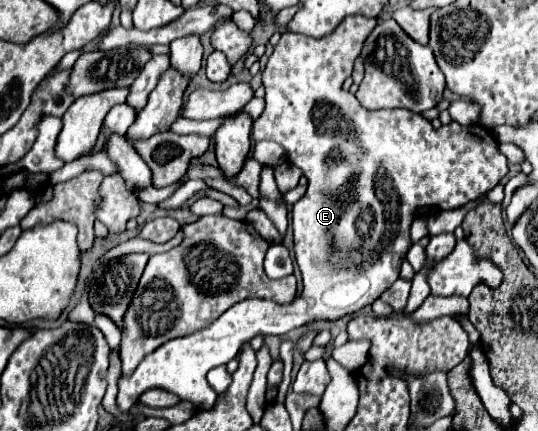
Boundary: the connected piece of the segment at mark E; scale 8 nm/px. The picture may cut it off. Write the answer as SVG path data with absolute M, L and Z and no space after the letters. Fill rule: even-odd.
M348 16L340 22L340 26L324 36L324 38L310 38L310 36L304 36L304 34L294 34L294 32L286 32L282 34L278 46L274 48L264 72L262 72L262 84L266 88L266 108L262 112L262 116L254 122L254 130L252 130L252 136L260 142L260 140L274 140L278 144L282 144L288 152L288 160L292 164L296 164L302 174L308 178L308 188L306 188L306 194L292 206L292 226L294 226L294 252L296 252L296 262L300 266L300 272L302 272L302 292L300 296L296 296L290 304L282 306L282 304L276 304L276 302L268 302L268 300L242 300L240 304L234 304L230 310L227 310L217 320L206 326L206 328L200 328L196 330L194 334L188 334L188 336L182 336L182 338L176 338L176 340L170 340L166 344L162 344L160 348L156 348L150 356L144 356L144 360L138 364L138 368L132 372L132 376L120 376L118 380L118 408L128 412L140 398L142 392L150 390L150 388L162 388L166 392L174 392L180 400L188 400L196 406L200 406L202 410L210 410L214 404L216 404L216 398L218 394L210 388L210 384L206 382L206 374L208 370L216 368L216 366L222 366L222 364L228 364L244 344L248 344L254 336L284 336L288 334L290 330L294 328L300 328L300 326L306 326L310 322L316 322L316 320L326 320L326 322L334 322L334 320L340 320L342 316L346 314L354 314L358 310L362 310L364 306L370 306L374 300L380 298L382 292L386 292L394 282L396 278L400 276L400 264L406 256L406 252L410 250L412 246L412 240L410 240L410 226L414 222L414 218L422 212L428 212L428 210L456 210L456 208L462 208L466 206L468 202L474 202L474 200L480 200L482 196L486 196L486 192L490 192L498 182L500 178L508 172L508 162L506 162L506 156L502 156L498 152L498 144L496 140L488 134L486 140L482 140L480 136L472 134L470 132L470 126L462 126L458 122L450 122L448 126L442 126L440 130L434 130L432 128L432 122L426 120L424 116L420 114L414 114L414 112L406 112L406 110L364 110L356 96L352 92L346 92L342 90L342 84L344 80L352 74L352 66L354 66L354 60L358 58L358 54L362 52L362 46L368 38L368 34L372 34L374 26L378 22L374 18L364 18L364 16Z

